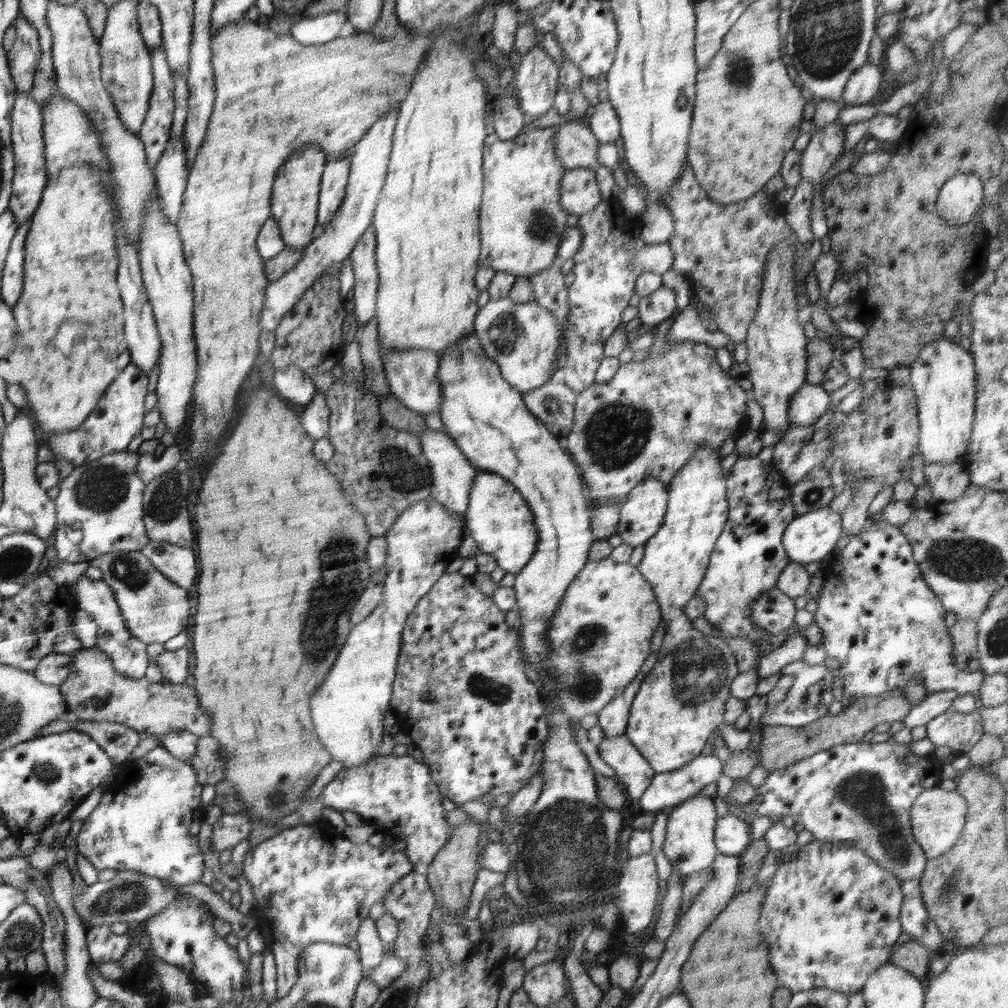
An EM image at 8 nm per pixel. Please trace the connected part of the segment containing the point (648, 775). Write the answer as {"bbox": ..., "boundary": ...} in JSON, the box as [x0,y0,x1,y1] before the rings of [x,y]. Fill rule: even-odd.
{"bbox":[598,736,656,800],"boundary":[[[624,736],[604,738],[598,748],[598,756],[614,769],[618,782],[633,800],[640,800],[656,772],[642,753]]]}

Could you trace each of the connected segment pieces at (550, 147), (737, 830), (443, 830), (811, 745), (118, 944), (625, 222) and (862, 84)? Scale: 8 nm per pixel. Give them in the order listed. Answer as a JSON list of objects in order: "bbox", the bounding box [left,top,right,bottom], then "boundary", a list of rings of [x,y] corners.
[{"bbox":[480,127,571,277],"boundary":[[[554,127],[532,128],[522,130],[516,140],[500,140],[494,133],[485,138],[480,265],[529,277],[557,262],[558,246],[568,228],[566,218],[571,214],[560,205],[560,182],[567,168],[556,157],[554,134]]]},{"bbox":[715,814,751,856],"boundary":[[[728,814],[717,820],[715,843],[720,854],[739,856],[751,842],[750,824],[740,816]]]},{"bbox":[320,753,451,870],"boundary":[[[411,753],[403,756],[376,754],[366,763],[343,768],[323,788],[320,796],[324,806],[341,814],[344,810],[356,812],[366,825],[374,826],[384,837],[406,840],[403,852],[415,869],[424,870],[450,840],[451,825],[446,821],[439,786],[430,776],[430,768],[415,760]]]},{"bbox":[760,688,912,772],"boundary":[[[894,688],[892,692],[880,695],[862,696],[851,699],[848,708],[843,708],[836,715],[828,713],[825,717],[805,724],[804,726],[776,725],[762,727],[762,741],[760,748],[760,764],[767,772],[780,769],[814,755],[814,753],[842,744],[854,744],[862,741],[863,736],[883,722],[898,722],[904,720],[912,710],[912,703],[906,699],[902,688]]]},{"bbox":[88,925,129,963],"boundary":[[[108,925],[88,928],[88,950],[94,963],[108,963],[122,959],[129,951],[129,938],[116,936]]]},{"bbox":[562,196,675,393],"boundary":[[[616,196],[602,197],[594,210],[579,215],[577,225],[574,227],[582,231],[582,244],[578,248],[579,252],[572,258],[574,280],[567,288],[570,314],[568,314],[568,326],[564,328],[566,364],[562,369],[565,372],[564,383],[579,393],[595,383],[596,371],[605,357],[603,355],[605,342],[618,325],[622,324],[622,312],[629,305],[630,297],[635,292],[636,277],[647,272],[663,275],[671,269],[675,255],[669,241],[646,244],[641,236],[641,220],[626,215],[622,210],[620,199]]]},{"bbox":[842,63,882,105],"boundary":[[[864,63],[846,82],[842,100],[846,105],[862,105],[873,102],[882,84],[880,68],[874,63]]]}]

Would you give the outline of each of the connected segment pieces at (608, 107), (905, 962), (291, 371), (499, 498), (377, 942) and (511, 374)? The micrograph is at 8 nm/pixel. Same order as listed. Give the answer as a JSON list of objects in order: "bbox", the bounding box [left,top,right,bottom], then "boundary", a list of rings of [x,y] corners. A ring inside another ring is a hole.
[{"bbox":[589,100,620,144],"boundary":[[[609,100],[600,101],[589,112],[589,115],[589,128],[599,142],[602,144],[614,143],[619,137],[620,126],[612,103]]]},{"bbox":[890,941,932,981],"boundary":[[[908,941],[891,954],[890,963],[924,981],[929,977],[931,958],[932,953],[920,943]]]},{"bbox":[273,365,317,405],"boundary":[[[290,365],[282,372],[276,372],[273,381],[279,394],[294,403],[307,405],[317,392],[310,376],[294,365]]]},{"bbox":[465,471,537,574],"boundary":[[[476,471],[468,496],[465,522],[479,552],[496,557],[498,567],[518,574],[536,551],[537,533],[533,514],[525,499],[508,480],[490,471]]]},{"bbox":[356,918,387,974],"boundary":[[[366,918],[358,932],[356,932],[356,942],[360,945],[358,950],[361,968],[364,974],[380,965],[381,960],[386,956],[387,948],[383,945],[378,931],[376,931],[375,920]]]},{"bbox":[474,297,562,394],"boundary":[[[510,297],[490,299],[477,312],[474,332],[480,339],[486,356],[498,363],[502,377],[523,394],[544,385],[558,370],[556,359],[562,328],[556,316],[535,300],[515,303]]]}]

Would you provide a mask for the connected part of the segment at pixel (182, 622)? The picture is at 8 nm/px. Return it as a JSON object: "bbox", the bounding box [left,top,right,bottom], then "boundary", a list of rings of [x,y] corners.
{"bbox":[90,551,190,645],"boundary":[[[140,551],[107,552],[92,559],[90,564],[102,570],[101,580],[112,588],[127,628],[145,645],[165,643],[186,629],[190,618],[188,590],[158,571],[148,556]]]}

